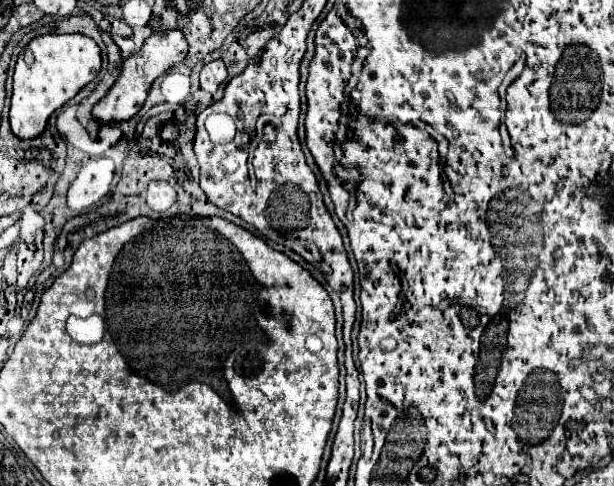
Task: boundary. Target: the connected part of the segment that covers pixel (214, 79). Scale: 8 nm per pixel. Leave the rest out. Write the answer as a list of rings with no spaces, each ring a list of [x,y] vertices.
[[[216,59],[212,63],[206,63],[200,71],[200,87],[208,93],[216,93],[218,85],[222,81],[226,81],[228,73],[226,73],[226,65],[222,59]]]

